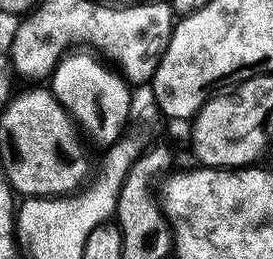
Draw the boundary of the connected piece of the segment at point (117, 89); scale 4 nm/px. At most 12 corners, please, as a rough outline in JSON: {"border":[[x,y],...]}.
{"border":[[65,55],[50,91],[101,146],[126,132],[133,89],[95,55]]}

